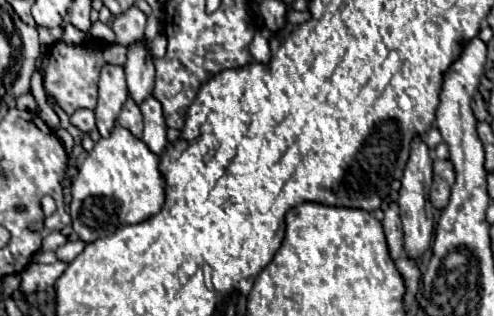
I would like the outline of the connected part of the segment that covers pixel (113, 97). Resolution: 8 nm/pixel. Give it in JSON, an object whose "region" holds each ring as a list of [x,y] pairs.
{"region":[[[105,64],[101,68],[99,78],[99,100],[95,108],[97,116],[97,128],[103,138],[111,134],[115,126],[115,118],[119,116],[119,110],[123,102],[127,100],[127,84],[125,84],[125,72],[123,66],[117,64]]]}

